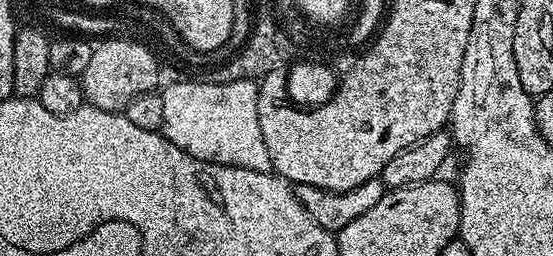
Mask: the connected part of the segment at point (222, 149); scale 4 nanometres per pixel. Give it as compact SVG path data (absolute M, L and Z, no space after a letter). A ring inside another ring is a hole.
M188 78L171 83L160 93L163 98L162 135L200 161L270 171L270 154L259 125L257 85L252 80L215 84L192 82Z

